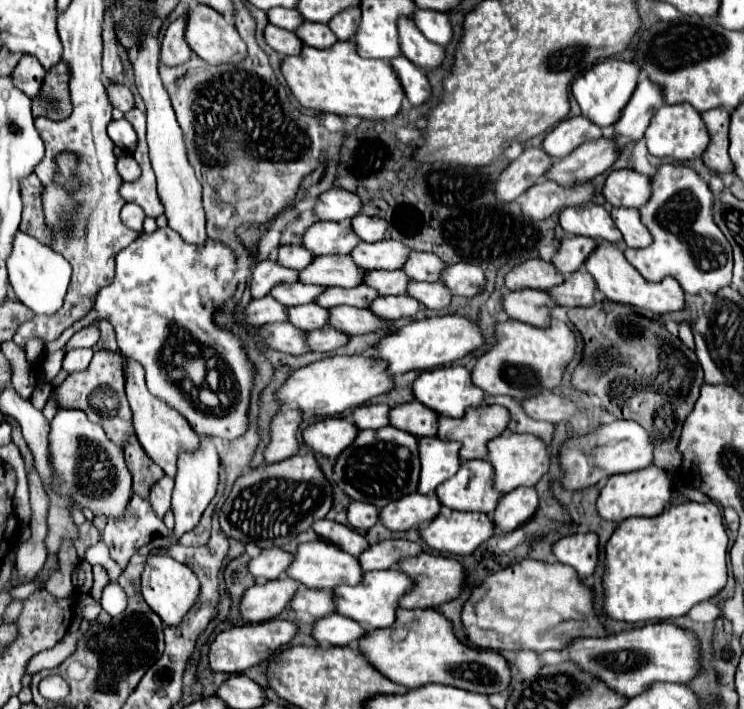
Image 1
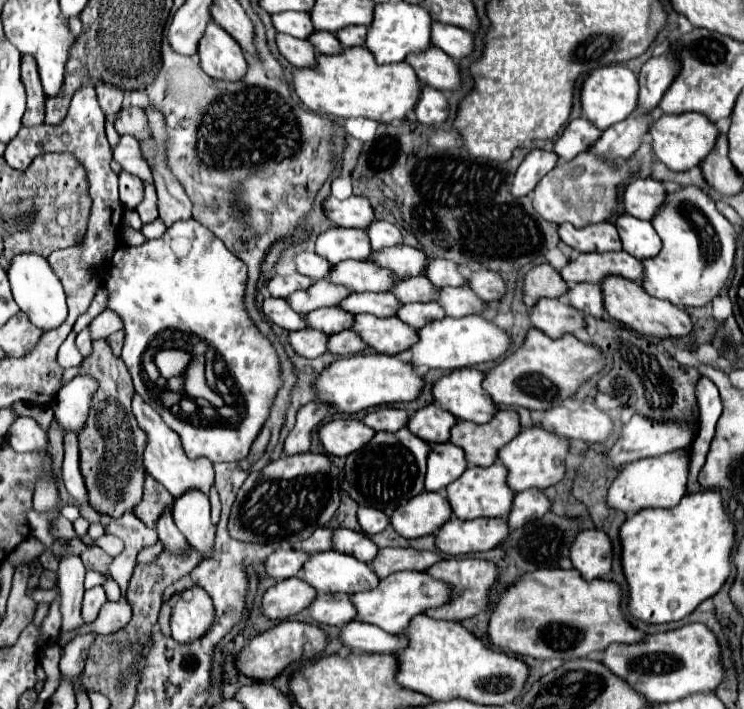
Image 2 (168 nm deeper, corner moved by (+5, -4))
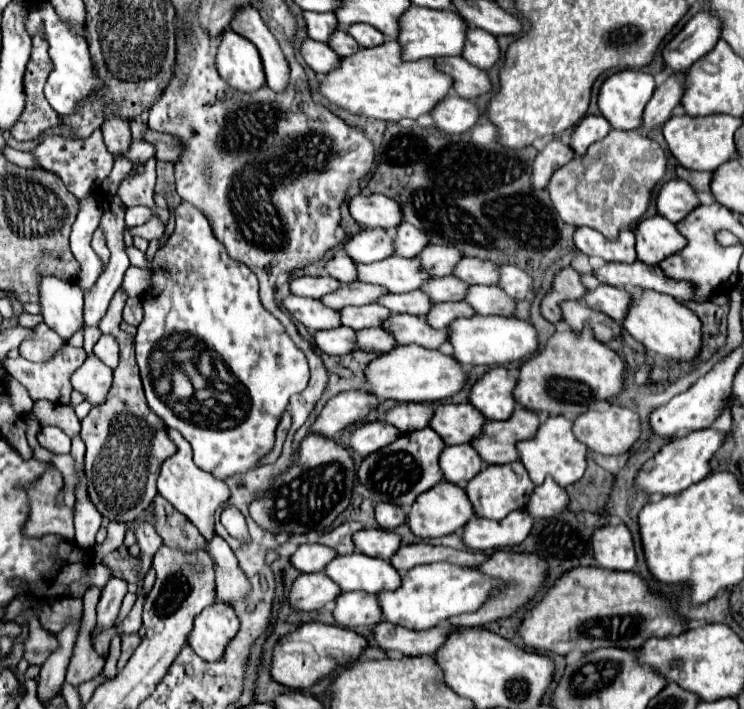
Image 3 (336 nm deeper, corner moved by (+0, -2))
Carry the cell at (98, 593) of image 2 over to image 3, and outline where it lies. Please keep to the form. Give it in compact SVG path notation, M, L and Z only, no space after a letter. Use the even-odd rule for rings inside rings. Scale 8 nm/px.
M112 578L106 584L106 588L102 590L100 602L98 602L98 624L96 624L98 632L114 626L114 620L118 616L118 610L120 610L120 604L126 592L128 592L128 584L124 578Z

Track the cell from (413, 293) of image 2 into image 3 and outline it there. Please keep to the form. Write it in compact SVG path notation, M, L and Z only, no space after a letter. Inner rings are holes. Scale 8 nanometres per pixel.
M444 276L444 278L430 278L422 290L436 302L448 302L448 300L464 300L464 292L468 290L468 284L456 280L456 276Z

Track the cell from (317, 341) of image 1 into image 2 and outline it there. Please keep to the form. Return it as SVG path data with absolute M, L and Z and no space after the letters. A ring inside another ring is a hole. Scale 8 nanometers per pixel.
M343 330L339 334L331 334L327 340L327 350L337 356L349 356L349 354L359 354L367 344L353 332L353 330Z

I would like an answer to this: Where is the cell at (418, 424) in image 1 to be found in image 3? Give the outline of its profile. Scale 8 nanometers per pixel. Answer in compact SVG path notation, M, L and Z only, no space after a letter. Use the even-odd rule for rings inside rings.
M438 404L430 426L448 446L452 446L480 436L484 422L486 418L470 404Z

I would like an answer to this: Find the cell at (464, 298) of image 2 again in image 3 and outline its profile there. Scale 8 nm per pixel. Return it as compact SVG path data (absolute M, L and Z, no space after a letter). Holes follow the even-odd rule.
M470 286L464 298L478 314L514 316L516 300L502 292L500 286Z

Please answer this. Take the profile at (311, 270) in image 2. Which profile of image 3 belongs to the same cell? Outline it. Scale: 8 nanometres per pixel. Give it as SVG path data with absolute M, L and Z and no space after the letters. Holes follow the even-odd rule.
M340 252L338 256L334 256L332 260L326 262L326 274L330 274L332 278L336 278L336 280L340 280L344 284L358 280L356 262L344 252Z

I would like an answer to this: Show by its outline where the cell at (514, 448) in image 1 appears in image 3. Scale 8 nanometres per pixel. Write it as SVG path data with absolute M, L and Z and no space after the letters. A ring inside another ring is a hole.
M550 416L544 424L540 424L538 434L532 440L524 440L518 444L520 462L526 466L530 480L534 484L542 484L544 478L554 478L556 484L568 486L582 478L586 470L586 452L588 448L576 440L572 434L572 420L564 416Z

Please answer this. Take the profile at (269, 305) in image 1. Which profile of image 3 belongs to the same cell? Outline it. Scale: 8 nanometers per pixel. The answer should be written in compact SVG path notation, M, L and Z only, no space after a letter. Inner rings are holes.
M288 296L284 300L284 306L308 330L330 330L340 326L340 312L324 306L320 300Z

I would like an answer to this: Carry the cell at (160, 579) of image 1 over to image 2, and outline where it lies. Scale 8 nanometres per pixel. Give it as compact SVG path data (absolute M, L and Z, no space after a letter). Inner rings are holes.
M189 586L175 592L171 606L171 636L177 642L193 642L201 638L213 622L211 598L199 588Z

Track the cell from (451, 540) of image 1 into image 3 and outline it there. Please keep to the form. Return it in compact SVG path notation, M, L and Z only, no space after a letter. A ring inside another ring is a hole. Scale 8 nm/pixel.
M526 510L510 512L504 520L488 520L472 516L462 528L464 544L472 550L496 550L504 546L516 546L528 538L534 518Z

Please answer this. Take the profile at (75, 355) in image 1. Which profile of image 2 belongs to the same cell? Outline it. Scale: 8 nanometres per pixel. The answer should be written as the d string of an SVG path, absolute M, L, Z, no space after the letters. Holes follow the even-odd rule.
M87 328L77 334L75 344L77 344L77 350L79 350L83 356L87 356L87 354L91 352L91 338L89 338L89 330L87 330Z

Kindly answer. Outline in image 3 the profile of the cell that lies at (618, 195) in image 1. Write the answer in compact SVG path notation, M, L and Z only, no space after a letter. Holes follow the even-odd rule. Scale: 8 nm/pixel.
M670 180L666 182L656 198L656 208L658 214L668 218L672 224L678 224L692 212L692 208L698 208L700 200L694 192L694 188L686 180Z

